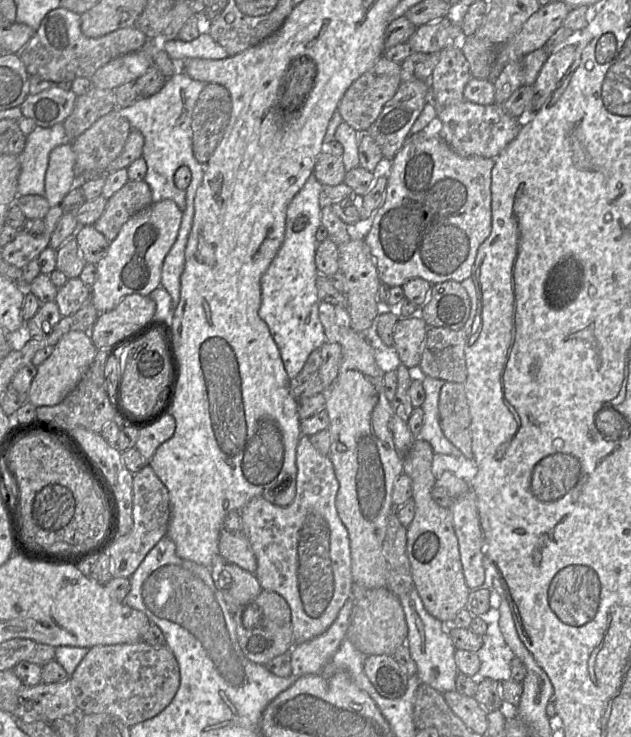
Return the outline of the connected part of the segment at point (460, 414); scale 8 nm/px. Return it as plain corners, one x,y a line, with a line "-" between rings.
445,382
439,394
438,410
445,437
467,459
473,459
471,416
464,384

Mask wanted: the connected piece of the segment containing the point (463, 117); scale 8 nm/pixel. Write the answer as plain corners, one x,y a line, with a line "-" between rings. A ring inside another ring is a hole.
448,47
438,54
438,58
431,74
430,85
434,93
437,116
442,124
439,136
461,156
494,159
518,135
521,122
506,113
501,104
481,105
464,98
464,88
473,76
462,50

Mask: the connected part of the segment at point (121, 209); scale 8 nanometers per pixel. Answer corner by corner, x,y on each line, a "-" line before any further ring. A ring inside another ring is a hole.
144,180
128,181
118,192
107,199
105,210
93,227
110,243
133,215
152,203
151,189

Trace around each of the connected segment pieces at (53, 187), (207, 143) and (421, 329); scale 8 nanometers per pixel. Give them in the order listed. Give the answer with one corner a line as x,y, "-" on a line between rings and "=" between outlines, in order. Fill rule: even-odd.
71,143
56,146
50,152
44,195
50,207
60,205
64,196
76,185
75,160
=
206,84
196,101
191,122
193,155
202,165
206,165
223,138
231,111
228,90
219,84
=
419,315
400,317
394,326
393,346
401,363
408,368
419,366
428,325

